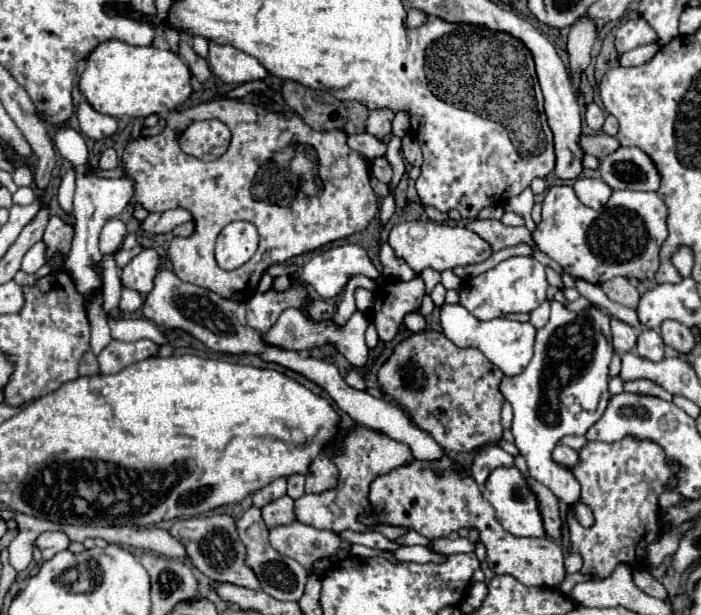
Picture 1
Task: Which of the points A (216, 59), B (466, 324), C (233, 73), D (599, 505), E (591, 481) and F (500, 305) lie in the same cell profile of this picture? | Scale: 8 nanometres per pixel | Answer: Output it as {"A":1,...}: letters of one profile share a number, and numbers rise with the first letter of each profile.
{"A":1,"B":2,"C":1,"D":3,"E":3,"F":4}

